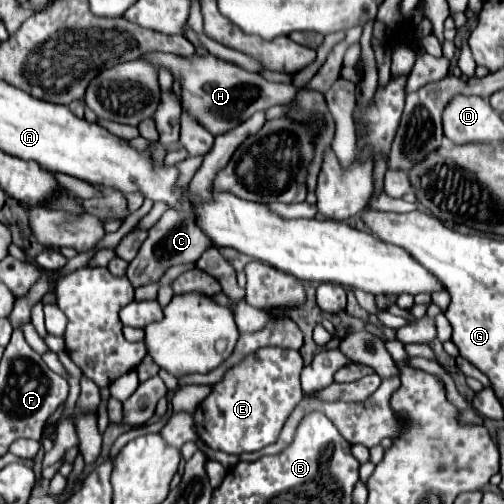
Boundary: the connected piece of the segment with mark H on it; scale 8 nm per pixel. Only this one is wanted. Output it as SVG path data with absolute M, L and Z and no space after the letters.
M150 52L144 54L144 60L148 60L156 68L166 68L172 72L172 76L180 82L182 88L182 112L186 112L200 126L210 130L212 136L226 134L228 130L242 124L252 114L268 110L274 104L288 104L296 96L296 88L292 84L268 82L256 72L242 70L240 66L226 60L218 60L214 56L194 54L182 58L176 54Z

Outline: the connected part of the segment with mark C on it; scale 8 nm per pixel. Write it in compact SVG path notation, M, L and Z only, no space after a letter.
M168 208L164 216L148 230L148 238L142 242L140 254L136 254L136 258L130 262L126 276L134 288L144 286L148 282L158 282L170 266L196 262L202 256L202 252L208 250L210 246L212 246L212 240L194 222L194 214Z

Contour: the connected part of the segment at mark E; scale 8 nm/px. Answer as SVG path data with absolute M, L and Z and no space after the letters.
M266 346L248 354L232 366L220 382L212 386L212 392L202 400L194 414L198 438L212 450L240 456L242 452L256 452L272 444L286 418L302 400L300 370L302 356L296 350L284 350Z

